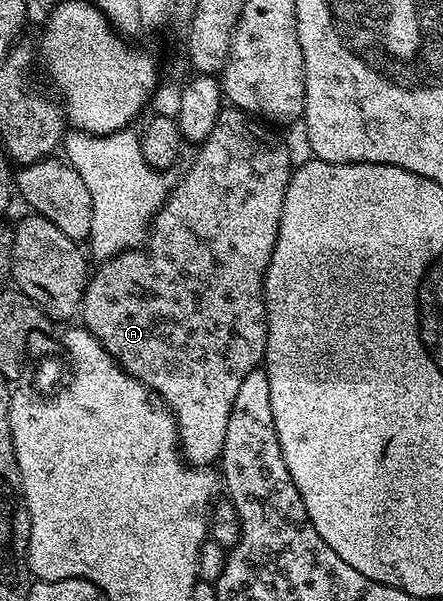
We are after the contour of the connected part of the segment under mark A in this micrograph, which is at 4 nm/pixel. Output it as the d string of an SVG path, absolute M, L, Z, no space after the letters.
M224 106L219 112L217 126L213 126L213 134L209 134L209 138L204 140L201 147L196 151L200 152L196 154L195 161L191 164L191 169L189 169L180 180L177 180L170 194L167 195L167 201L159 207L159 213L156 214L155 219L151 221L151 227L145 241L145 246L128 248L127 251L118 252L116 256L111 256L107 260L102 261L102 263L98 265L99 269L97 269L96 272L94 269L94 271L90 273L87 281L87 292L83 296L83 307L81 309L82 327L89 329L93 334L93 338L97 338L97 342L101 342L103 349L108 352L130 376L137 378L150 392L155 393L155 395L167 405L167 409L171 411L171 415L174 416L175 422L179 426L179 446L183 453L183 458L188 464L196 468L205 468L214 465L214 460L216 463L216 461L222 457L223 447L225 446L225 430L229 430L229 410L233 410L233 398L237 398L237 389L240 388L241 382L245 382L245 374L249 374L254 368L258 368L263 364L263 355L267 349L267 304L263 300L263 279L265 278L267 267L271 261L273 246L277 242L281 206L285 202L285 190L289 186L293 171L293 163L291 164L291 156L293 156L292 149L288 148L286 139L284 139L280 133L278 136L274 130L276 131L274 127L268 126L262 119L252 116L250 112L243 112L239 108Z

